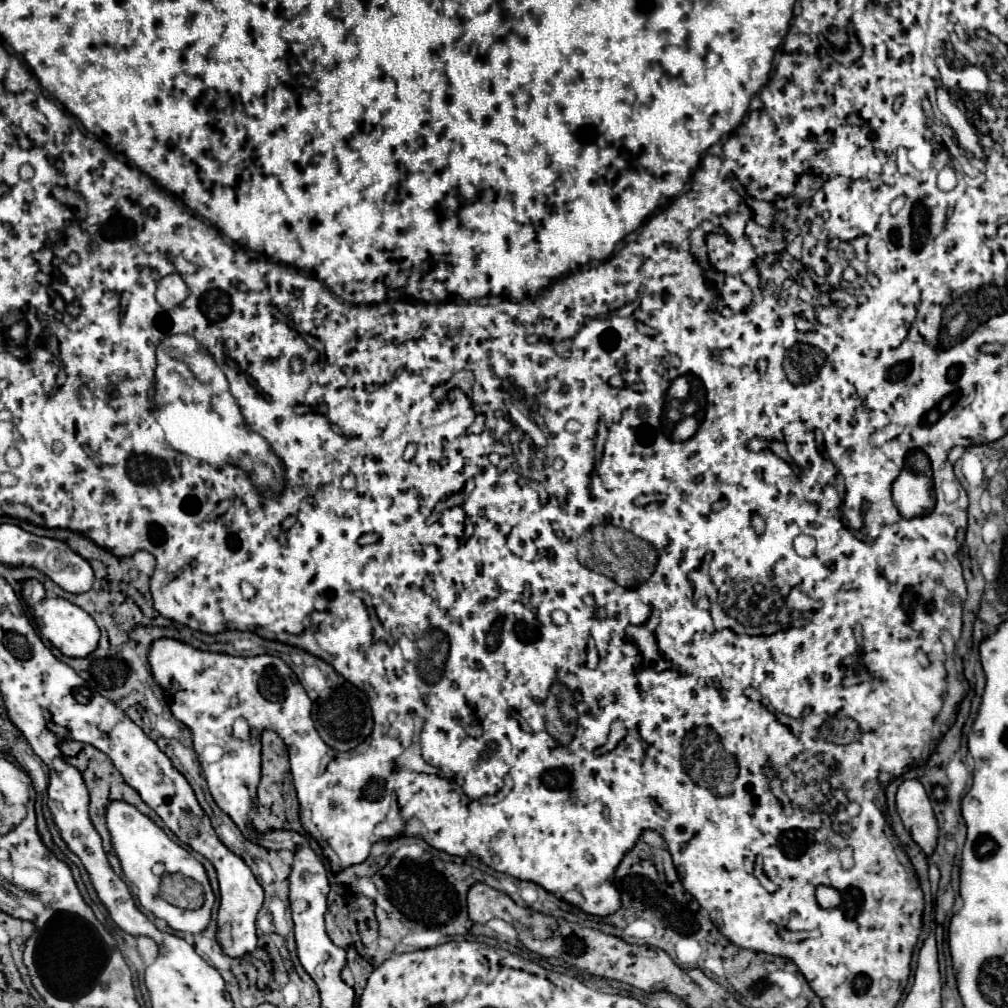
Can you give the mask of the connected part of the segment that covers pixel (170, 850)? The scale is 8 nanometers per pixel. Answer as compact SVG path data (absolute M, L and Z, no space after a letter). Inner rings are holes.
M111 802L107 806L107 830L109 830L111 842L113 842L113 850L115 850L117 858L119 858L119 862L121 862L123 874L127 876L127 880L133 886L137 886L139 904L145 910L153 912L157 918L165 920L177 932L197 934L197 932L205 930L205 926L209 924L209 918L211 918L213 902L215 902L215 896L211 892L205 868L185 848L181 848L179 844L175 844L151 818L147 818L145 814L141 814L135 806L129 806L127 802ZM157 862L165 864L165 872L167 874L181 872L185 876L191 876L193 880L201 880L201 884L205 886L205 904L201 908L197 908L197 910L183 910L183 908L171 906L169 902L161 900L161 896L159 896L159 876L155 876L151 872L151 868Z

